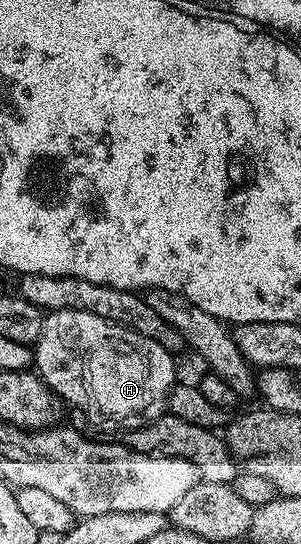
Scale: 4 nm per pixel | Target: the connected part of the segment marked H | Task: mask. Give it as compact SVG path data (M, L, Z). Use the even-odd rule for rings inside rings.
M86 310L48 312L34 345L35 371L61 401L76 404L81 400L90 415L105 416L123 430L146 428L151 421L165 415L168 394L178 380L172 360L175 360L173 353L158 346L158 342L142 338L142 334L134 334L134 330L126 330L114 322L106 322L106 318L97 318ZM76 376L80 379L81 396L76 393Z

